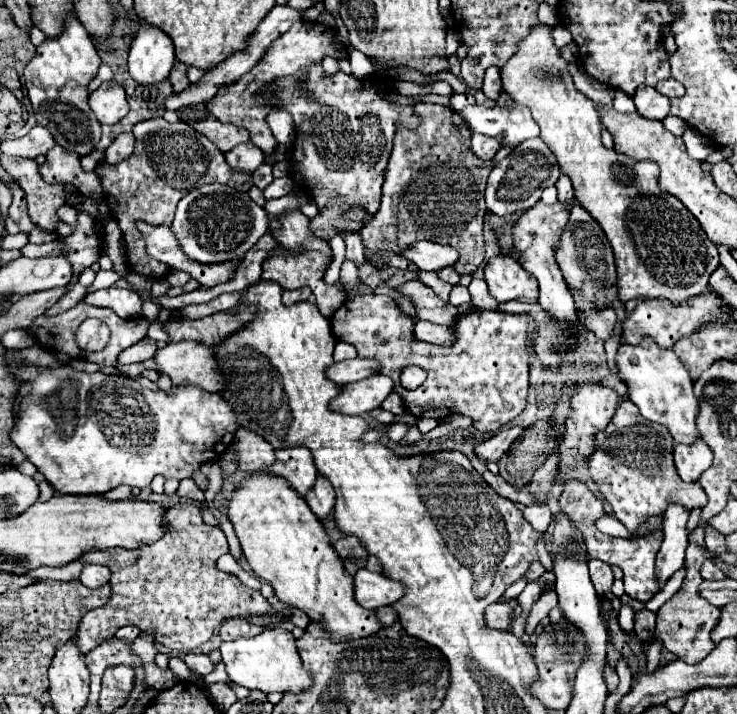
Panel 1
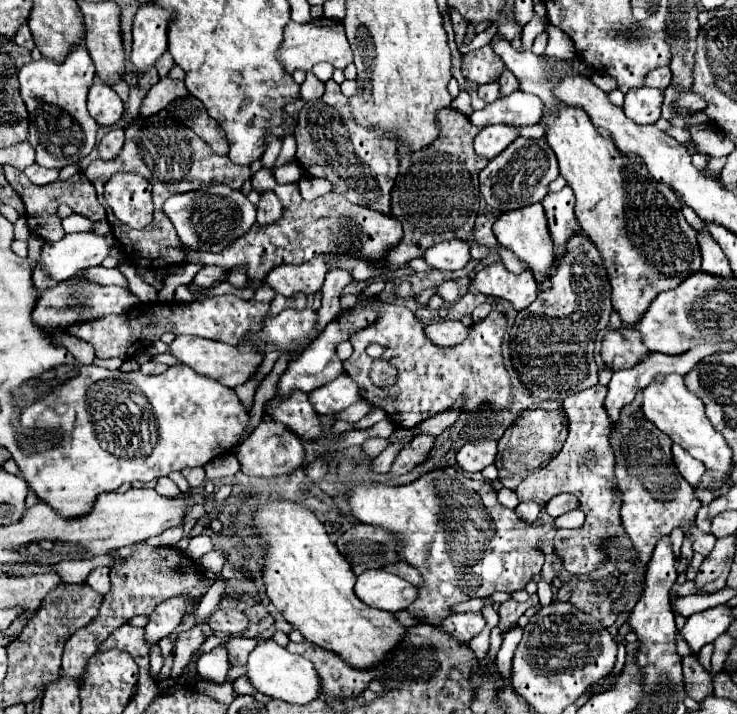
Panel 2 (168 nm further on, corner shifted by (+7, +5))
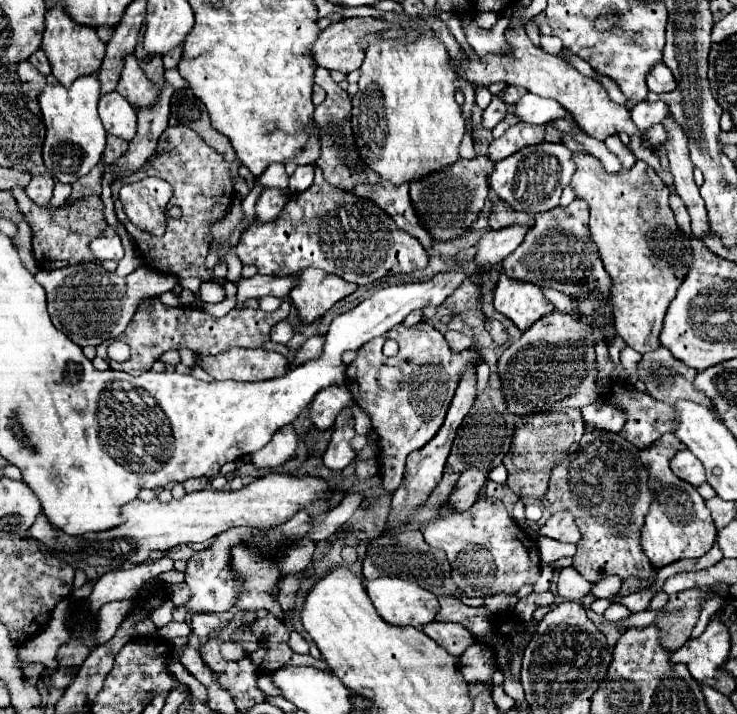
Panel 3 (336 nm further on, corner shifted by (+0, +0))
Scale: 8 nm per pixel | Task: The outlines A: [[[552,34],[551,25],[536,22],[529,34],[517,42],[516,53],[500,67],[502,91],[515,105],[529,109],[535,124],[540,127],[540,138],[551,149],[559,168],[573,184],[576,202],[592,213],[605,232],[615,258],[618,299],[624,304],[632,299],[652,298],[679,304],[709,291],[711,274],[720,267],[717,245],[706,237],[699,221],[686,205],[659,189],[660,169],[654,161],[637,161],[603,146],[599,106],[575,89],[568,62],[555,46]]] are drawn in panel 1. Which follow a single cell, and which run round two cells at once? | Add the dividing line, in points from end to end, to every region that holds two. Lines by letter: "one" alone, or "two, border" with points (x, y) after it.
A: one

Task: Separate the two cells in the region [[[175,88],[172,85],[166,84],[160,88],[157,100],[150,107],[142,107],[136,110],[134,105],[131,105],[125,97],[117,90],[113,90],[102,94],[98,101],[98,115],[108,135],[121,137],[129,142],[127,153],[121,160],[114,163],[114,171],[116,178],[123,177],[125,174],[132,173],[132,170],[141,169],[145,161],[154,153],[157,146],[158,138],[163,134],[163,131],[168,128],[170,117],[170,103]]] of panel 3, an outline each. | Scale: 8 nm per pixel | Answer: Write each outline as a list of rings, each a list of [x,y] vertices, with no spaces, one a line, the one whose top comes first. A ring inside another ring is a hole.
[[[164,85],[153,105],[137,110],[138,129],[135,138],[129,142],[127,153],[114,163],[116,178],[141,169],[145,161],[153,155],[158,138],[169,126],[170,103],[175,90],[172,85]]]
[[[117,90],[102,94],[98,101],[98,115],[108,135],[127,142],[135,138],[138,129],[137,110]]]

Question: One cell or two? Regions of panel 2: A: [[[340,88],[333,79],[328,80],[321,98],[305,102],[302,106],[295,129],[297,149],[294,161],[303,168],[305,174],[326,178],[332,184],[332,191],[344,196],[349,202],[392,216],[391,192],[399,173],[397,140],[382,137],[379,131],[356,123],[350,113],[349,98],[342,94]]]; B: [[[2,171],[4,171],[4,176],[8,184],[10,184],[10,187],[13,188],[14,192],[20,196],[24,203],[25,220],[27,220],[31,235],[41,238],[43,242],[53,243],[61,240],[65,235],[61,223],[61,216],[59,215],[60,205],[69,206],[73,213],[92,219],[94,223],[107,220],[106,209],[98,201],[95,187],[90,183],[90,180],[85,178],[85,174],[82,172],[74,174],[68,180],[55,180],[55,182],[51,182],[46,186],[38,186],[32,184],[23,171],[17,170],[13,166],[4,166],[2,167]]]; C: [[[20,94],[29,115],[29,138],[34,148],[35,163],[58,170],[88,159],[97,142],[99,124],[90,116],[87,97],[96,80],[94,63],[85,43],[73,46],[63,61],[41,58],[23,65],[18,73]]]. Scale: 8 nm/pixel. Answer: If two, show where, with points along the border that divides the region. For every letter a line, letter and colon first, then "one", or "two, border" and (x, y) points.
A: one
B: one
C: one

